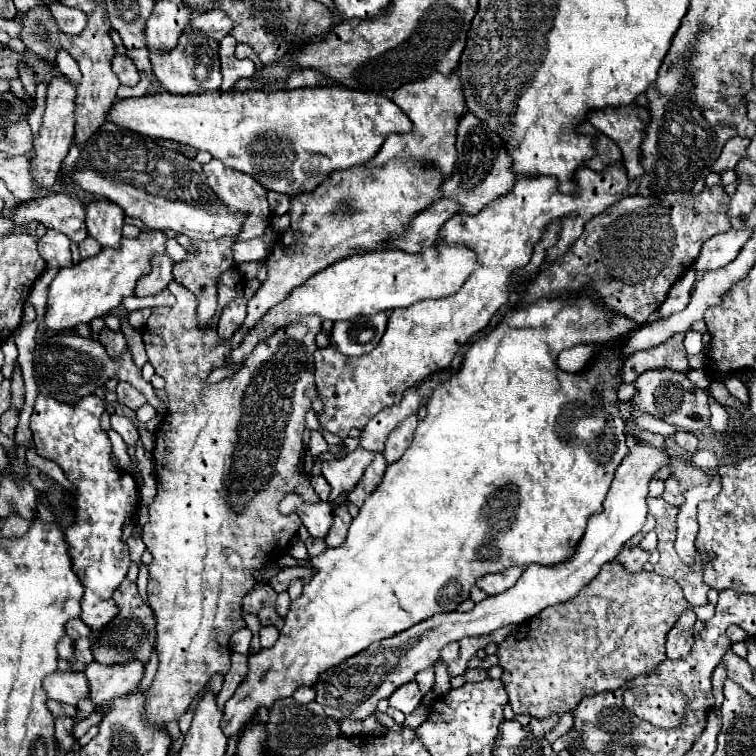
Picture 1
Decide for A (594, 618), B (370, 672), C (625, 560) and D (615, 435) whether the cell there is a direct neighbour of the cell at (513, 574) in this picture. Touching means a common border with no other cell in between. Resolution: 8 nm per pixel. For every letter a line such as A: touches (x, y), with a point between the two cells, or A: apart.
A: apart
B: touches (510, 587)
C: apart
D: touches (498, 572)

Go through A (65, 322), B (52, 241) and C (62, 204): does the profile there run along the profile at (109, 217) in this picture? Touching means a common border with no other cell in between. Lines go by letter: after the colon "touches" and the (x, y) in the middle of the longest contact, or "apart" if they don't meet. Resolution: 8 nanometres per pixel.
A: touches (112, 247)
B: apart
C: touches (84, 219)

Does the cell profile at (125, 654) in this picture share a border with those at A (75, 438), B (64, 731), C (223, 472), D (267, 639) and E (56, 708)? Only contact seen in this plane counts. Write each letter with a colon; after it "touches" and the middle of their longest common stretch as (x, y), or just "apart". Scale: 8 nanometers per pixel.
A: touches (116, 606)
B: apart
C: touches (155, 622)
D: apart
E: apart

